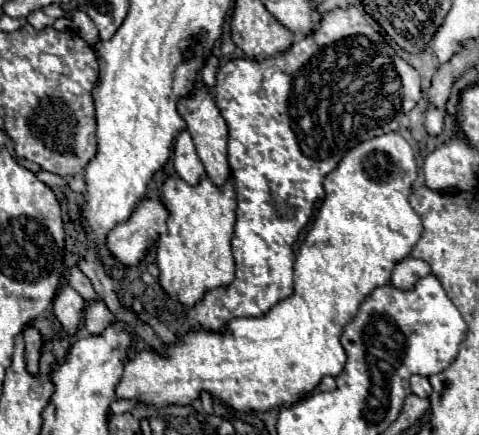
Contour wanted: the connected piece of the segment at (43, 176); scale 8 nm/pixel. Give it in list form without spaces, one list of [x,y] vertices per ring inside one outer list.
[[[44,170],[37,172],[36,176],[40,181],[44,182],[49,187],[64,186],[66,184],[65,180],[62,177]]]

